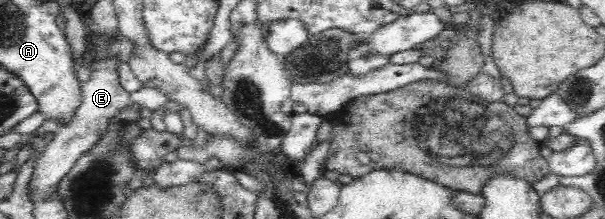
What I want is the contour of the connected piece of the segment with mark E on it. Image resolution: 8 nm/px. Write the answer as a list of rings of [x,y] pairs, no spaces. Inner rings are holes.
[[[92,17],[91,20],[93,38],[91,37],[87,51],[89,53],[89,65],[87,66],[91,67],[91,75],[85,83],[80,83],[81,102],[73,118],[67,124],[58,126],[54,138],[46,145],[33,165],[33,174],[29,177],[27,194],[33,203],[55,196],[61,179],[67,175],[77,159],[102,138],[111,119],[117,113],[132,106],[130,93],[121,87],[119,75],[117,75],[117,67],[123,62],[119,60],[117,54],[111,52],[113,43],[119,39],[119,31],[115,34],[101,34],[96,29]]]

